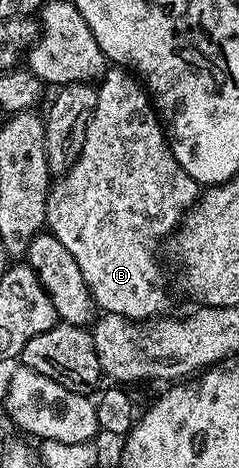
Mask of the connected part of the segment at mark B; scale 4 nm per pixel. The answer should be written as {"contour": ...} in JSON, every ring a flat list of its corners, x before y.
{"contour":[[109,69,99,80,96,108,80,155,70,170,51,184,46,227,78,261,101,312,147,321,167,312,168,307,156,246,175,232,201,194,201,184,178,165,141,80,127,70]]}

